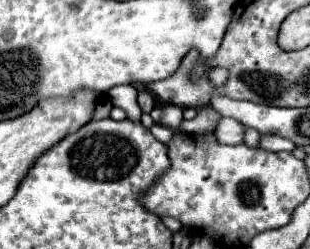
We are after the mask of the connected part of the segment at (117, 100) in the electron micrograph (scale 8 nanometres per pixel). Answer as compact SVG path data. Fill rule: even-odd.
M133 85L113 87L107 93L107 97L115 107L121 107L127 113L127 119L131 119L131 121L139 121L141 119L141 109L137 105L137 89Z

